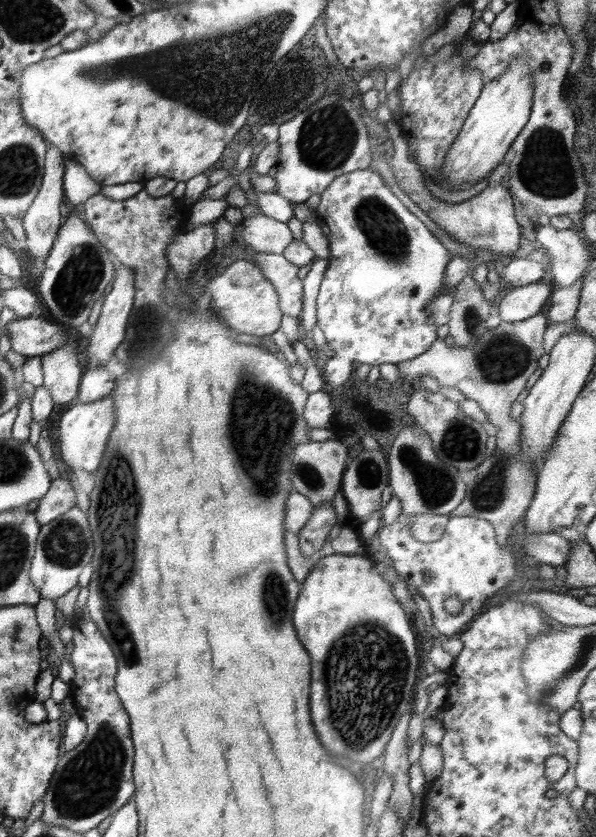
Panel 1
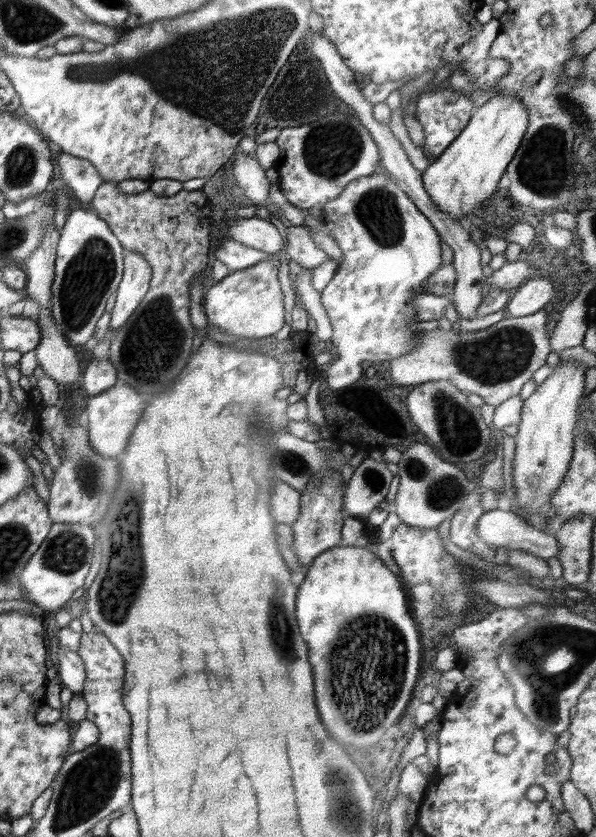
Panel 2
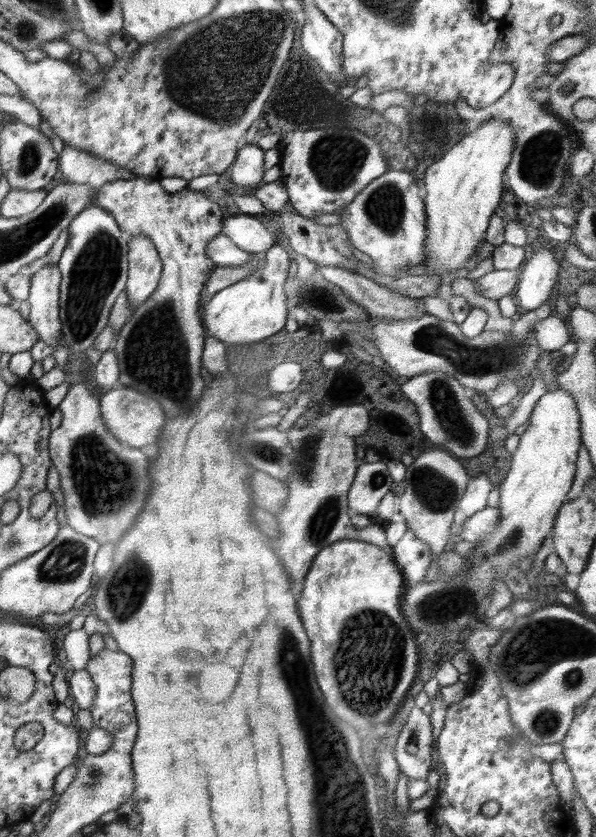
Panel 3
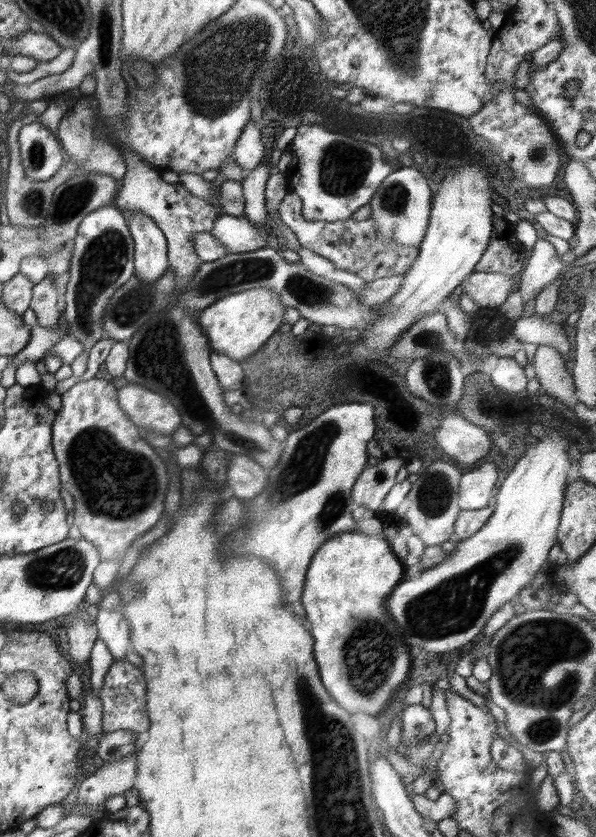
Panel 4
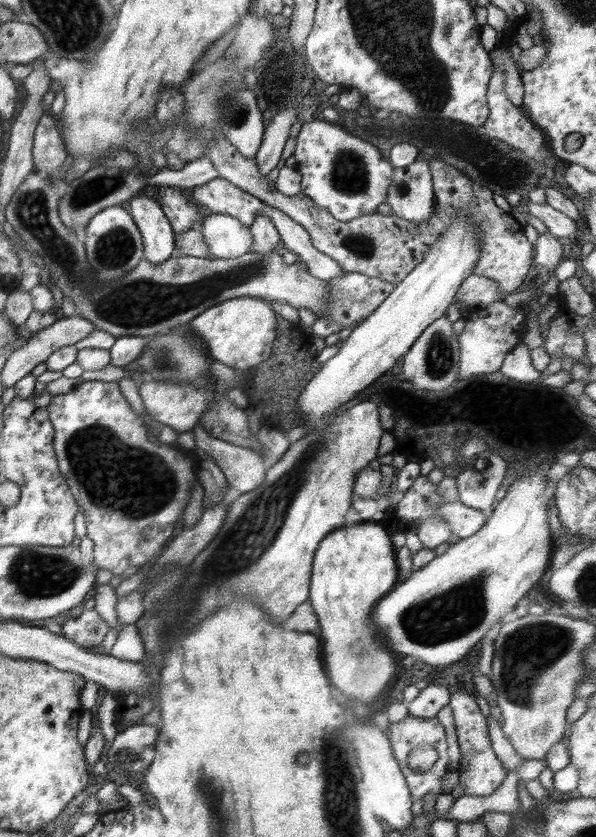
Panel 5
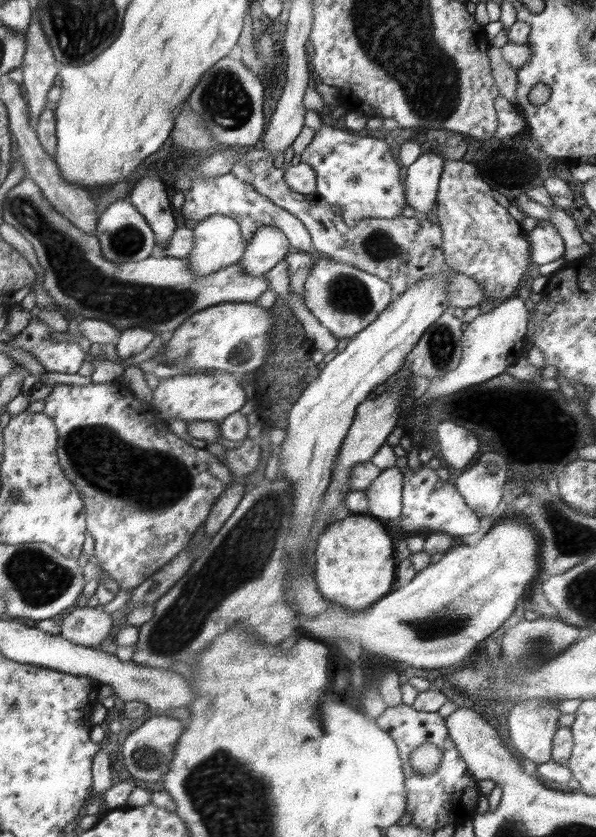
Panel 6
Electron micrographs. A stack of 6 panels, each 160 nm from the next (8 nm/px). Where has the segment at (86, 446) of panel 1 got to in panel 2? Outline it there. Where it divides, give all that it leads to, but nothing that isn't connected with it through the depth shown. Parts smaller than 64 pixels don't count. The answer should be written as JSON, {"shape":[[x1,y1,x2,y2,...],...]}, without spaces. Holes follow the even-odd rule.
{"shape":[[117,384,108,391,89,397,82,419,87,426,88,438,99,455,107,459,118,458,124,454,134,427,139,423,147,402,134,388,125,384]]}

